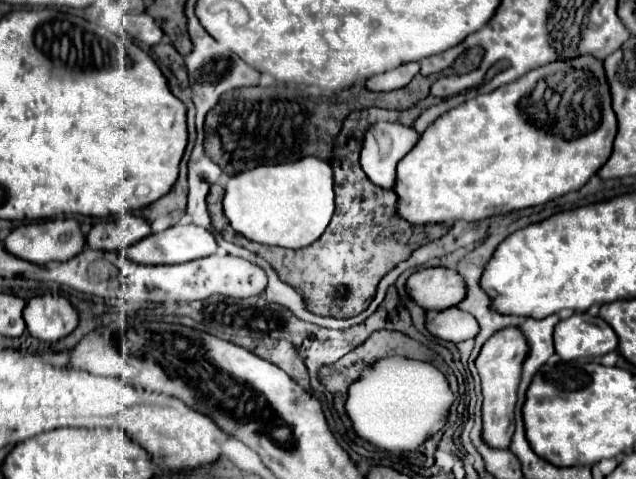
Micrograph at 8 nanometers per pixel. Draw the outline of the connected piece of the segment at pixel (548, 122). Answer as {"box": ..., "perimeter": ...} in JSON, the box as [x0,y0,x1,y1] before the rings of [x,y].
{"box":[397,55,617,225],"perimeter":[[[581,55],[547,63],[493,93],[465,101],[431,123],[419,143],[397,165],[397,211],[409,223],[423,225],[455,223],[459,219],[479,221],[513,209],[547,203],[569,191],[581,189],[589,177],[601,169],[611,157],[615,133],[617,117],[611,107],[603,61],[593,55]]]}

